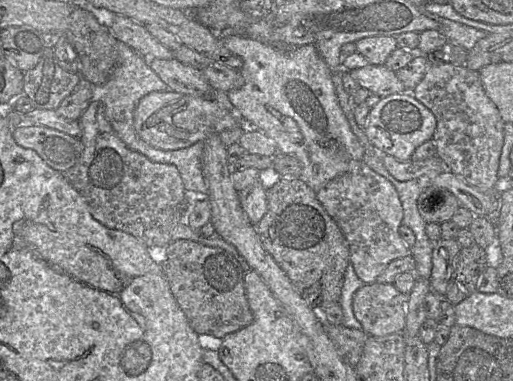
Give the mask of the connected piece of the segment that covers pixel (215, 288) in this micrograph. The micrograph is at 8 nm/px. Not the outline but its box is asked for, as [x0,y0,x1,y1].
[159,240,253,339]

